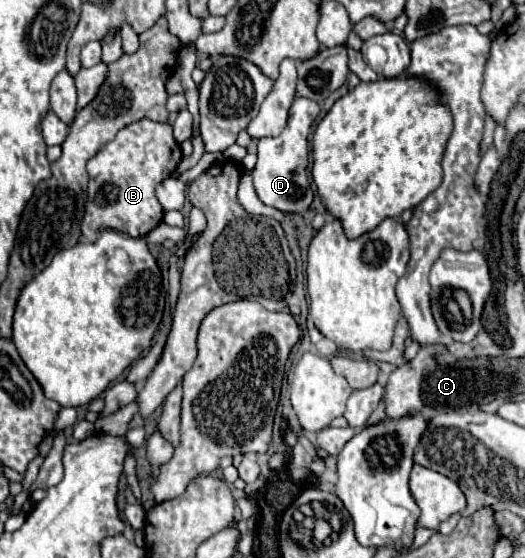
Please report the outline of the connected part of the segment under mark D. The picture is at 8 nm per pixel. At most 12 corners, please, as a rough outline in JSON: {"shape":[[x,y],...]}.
{"shape":[[296,97],[286,129],[258,141],[262,203],[304,213],[308,135],[320,103]]}

